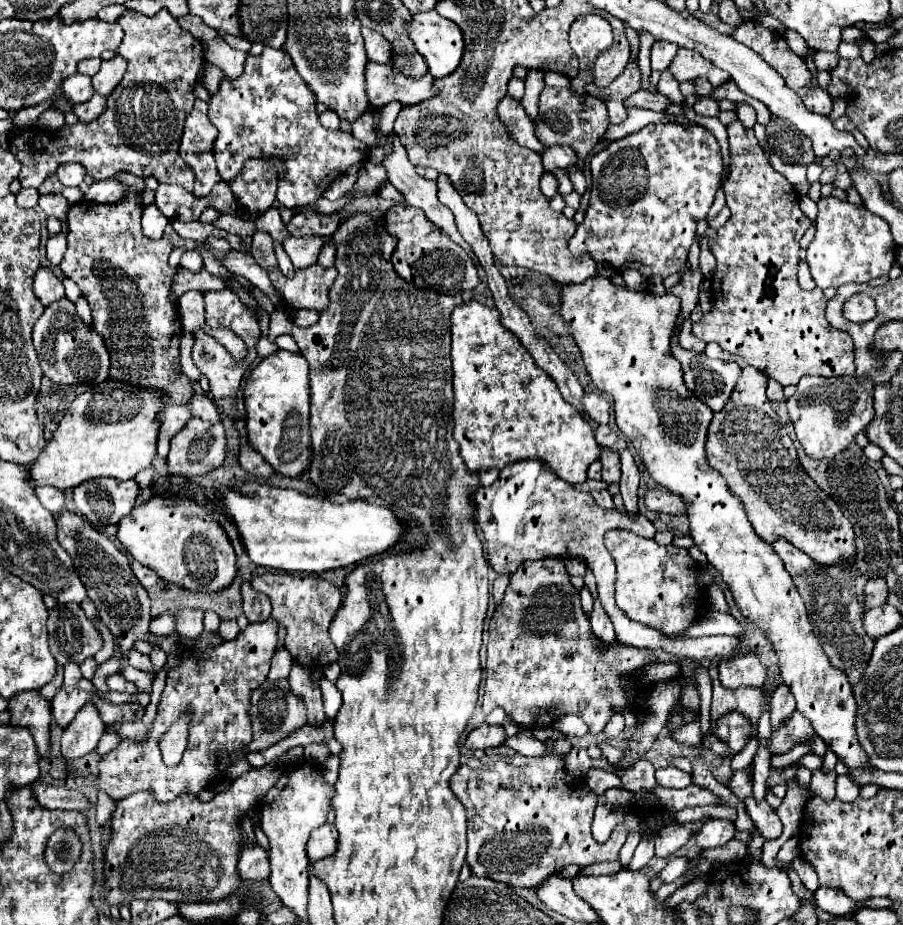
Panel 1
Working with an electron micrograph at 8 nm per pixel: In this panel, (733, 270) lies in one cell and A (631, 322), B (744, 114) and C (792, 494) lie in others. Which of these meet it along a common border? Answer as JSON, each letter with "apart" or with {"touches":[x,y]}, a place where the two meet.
{"A":"apart","B":{"touches":[743,123]},"C":{"touches":[760,371]}}

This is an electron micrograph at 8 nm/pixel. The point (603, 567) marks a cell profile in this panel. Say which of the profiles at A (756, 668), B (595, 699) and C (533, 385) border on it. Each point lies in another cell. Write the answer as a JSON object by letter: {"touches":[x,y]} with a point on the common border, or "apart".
{"A":{"touches":[727,656]},"B":{"touches":[536,559]},"C":{"touches":[547,466]}}

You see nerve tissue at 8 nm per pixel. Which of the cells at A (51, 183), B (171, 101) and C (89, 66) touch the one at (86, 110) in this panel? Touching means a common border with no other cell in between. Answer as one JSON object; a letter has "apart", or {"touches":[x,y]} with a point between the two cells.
{"A":"apart","B":{"touches":[97,117]},"C":"apart"}

